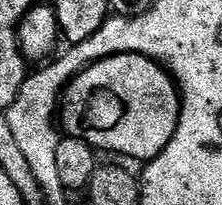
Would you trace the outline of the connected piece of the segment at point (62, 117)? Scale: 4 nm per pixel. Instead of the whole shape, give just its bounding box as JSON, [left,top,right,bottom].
[58,52,180,160]

